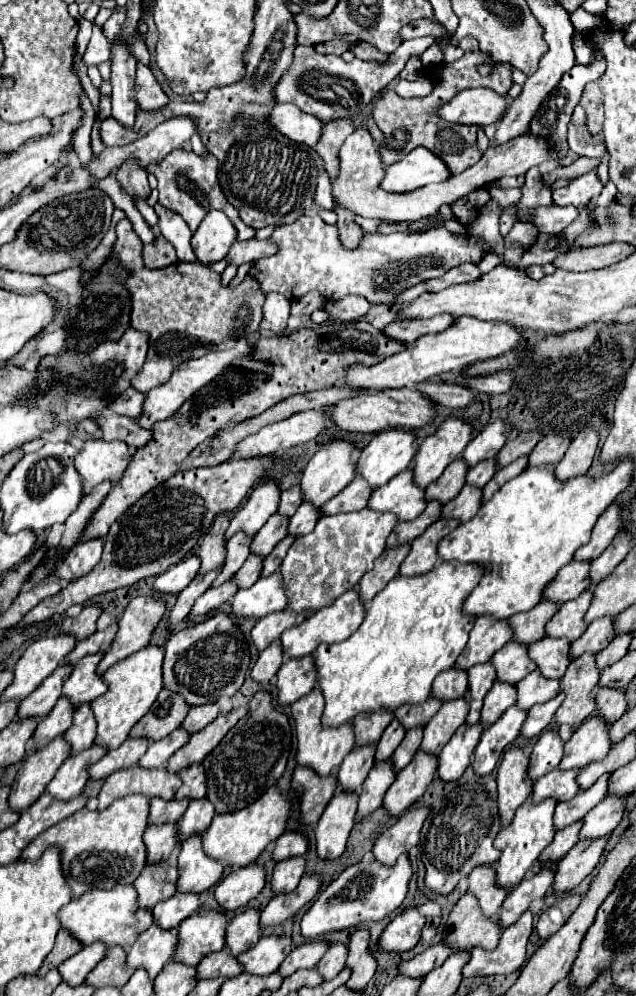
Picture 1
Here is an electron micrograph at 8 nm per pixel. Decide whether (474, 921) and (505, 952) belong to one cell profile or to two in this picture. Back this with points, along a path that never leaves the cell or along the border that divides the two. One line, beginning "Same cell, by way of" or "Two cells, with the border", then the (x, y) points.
Two cells, with the border (470, 952), (471, 950), (473, 950), (473, 948), (478, 947), (483, 948), (484, 951), (493, 951), (498, 946), (502, 934), (502, 929)

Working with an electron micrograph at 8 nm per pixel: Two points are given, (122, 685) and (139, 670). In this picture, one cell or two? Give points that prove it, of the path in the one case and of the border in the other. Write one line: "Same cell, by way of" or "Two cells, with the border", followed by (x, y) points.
Same cell, by way of (133, 682)

